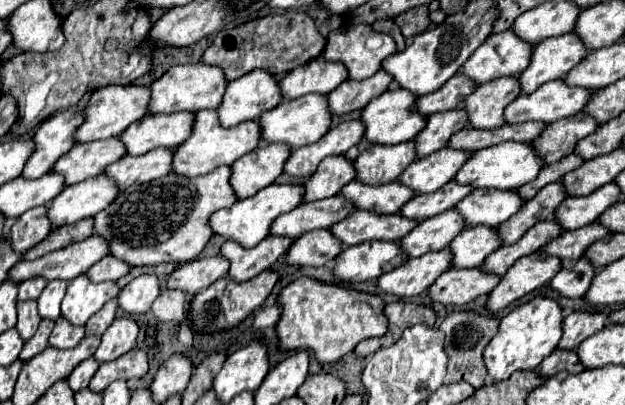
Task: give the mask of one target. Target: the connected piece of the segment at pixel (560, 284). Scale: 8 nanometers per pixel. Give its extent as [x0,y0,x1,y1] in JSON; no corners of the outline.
[548,258,596,298]

